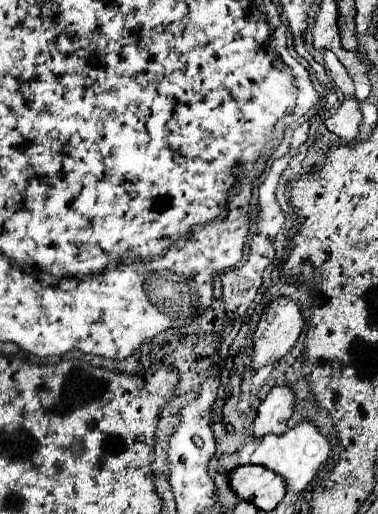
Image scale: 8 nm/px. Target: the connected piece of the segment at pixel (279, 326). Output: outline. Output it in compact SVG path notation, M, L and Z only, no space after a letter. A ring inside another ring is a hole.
M278 297L264 307L262 319L254 333L252 367L260 369L268 361L278 361L288 353L304 327L300 303L290 297Z

